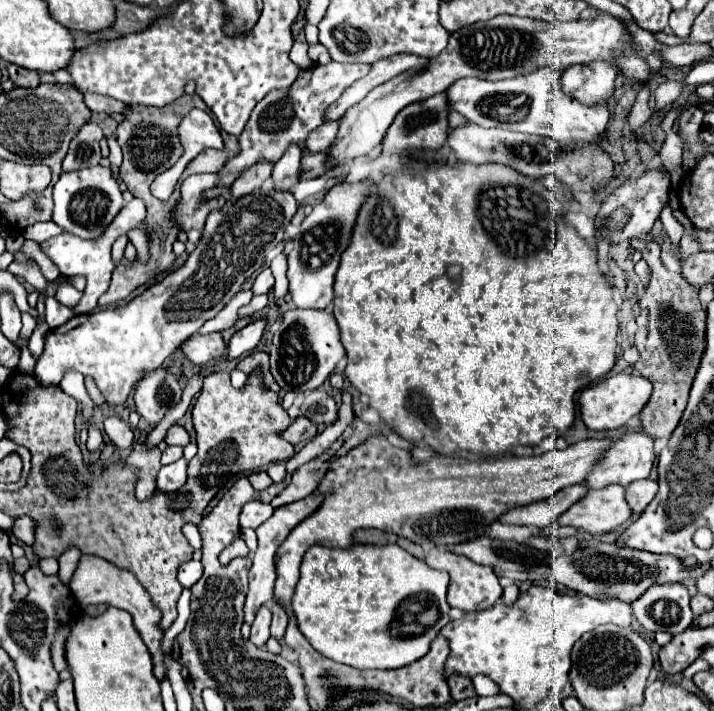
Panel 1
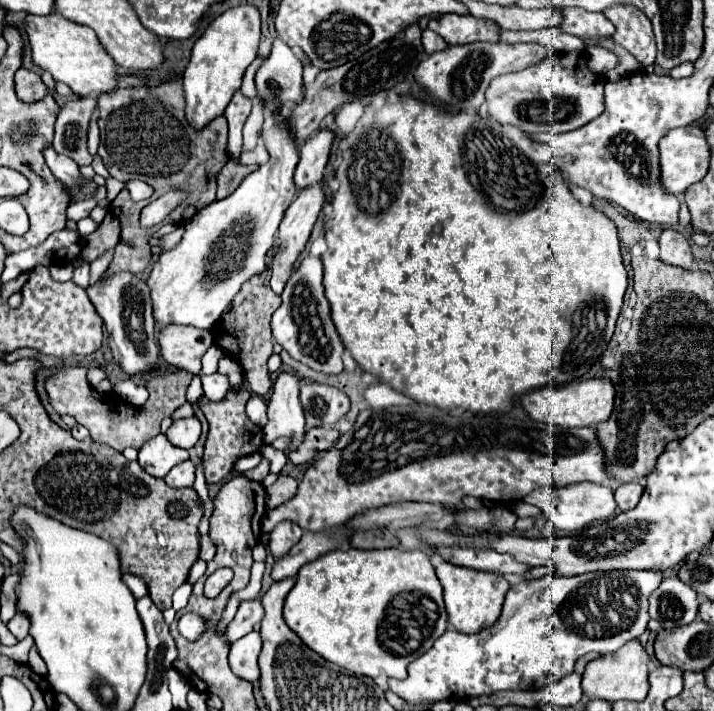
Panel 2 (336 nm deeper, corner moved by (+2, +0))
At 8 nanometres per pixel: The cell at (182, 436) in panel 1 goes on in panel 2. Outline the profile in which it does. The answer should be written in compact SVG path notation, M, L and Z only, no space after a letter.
M189 417L189 419L179 419L173 421L173 425L167 429L167 439L181 449L191 449L201 435L201 423L197 417Z

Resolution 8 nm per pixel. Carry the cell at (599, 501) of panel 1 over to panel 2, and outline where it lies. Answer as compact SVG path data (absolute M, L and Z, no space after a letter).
M575 483L571 487L561 487L561 489L543 487L543 489L529 493L523 499L523 503L537 505L553 527L563 529L563 531L571 531L571 533L583 531L591 523L611 519L617 509L617 503L613 499L613 489L607 485L597 485L597 483Z

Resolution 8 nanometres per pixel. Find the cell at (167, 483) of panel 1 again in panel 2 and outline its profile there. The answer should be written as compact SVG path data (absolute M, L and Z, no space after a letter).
M185 461L185 463L175 465L165 475L165 483L169 487L191 487L193 481L195 481L195 465L191 461Z

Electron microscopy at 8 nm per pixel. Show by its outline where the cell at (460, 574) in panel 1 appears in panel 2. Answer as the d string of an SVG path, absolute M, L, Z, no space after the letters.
M439 561L435 565L437 577L445 591L445 607L449 615L449 623L461 633L479 633L485 627L491 627L503 607L505 593L509 591L509 581L503 575L487 573L487 571L473 571L467 567L457 567L449 561Z

